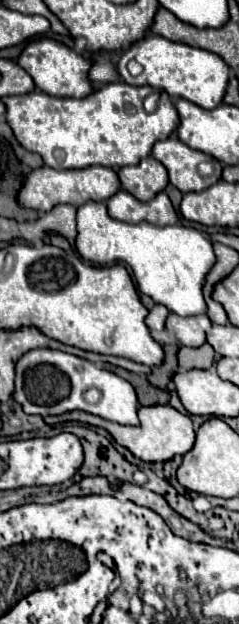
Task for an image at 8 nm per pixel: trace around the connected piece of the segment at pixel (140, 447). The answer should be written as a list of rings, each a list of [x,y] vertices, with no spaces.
[[[169,404],[141,406],[137,414],[141,414],[141,418],[139,418],[141,424],[137,428],[121,428],[121,424],[109,424],[109,420],[101,420],[99,416],[89,416],[89,412],[65,412],[65,416],[55,416],[53,424],[57,424],[57,422],[81,422],[81,424],[105,428],[117,440],[117,444],[129,448],[133,452],[133,456],[137,456],[143,462],[167,462],[173,456],[183,456],[185,452],[189,452],[193,448],[195,430],[193,430],[193,424],[191,424],[187,414],[177,412]]]

